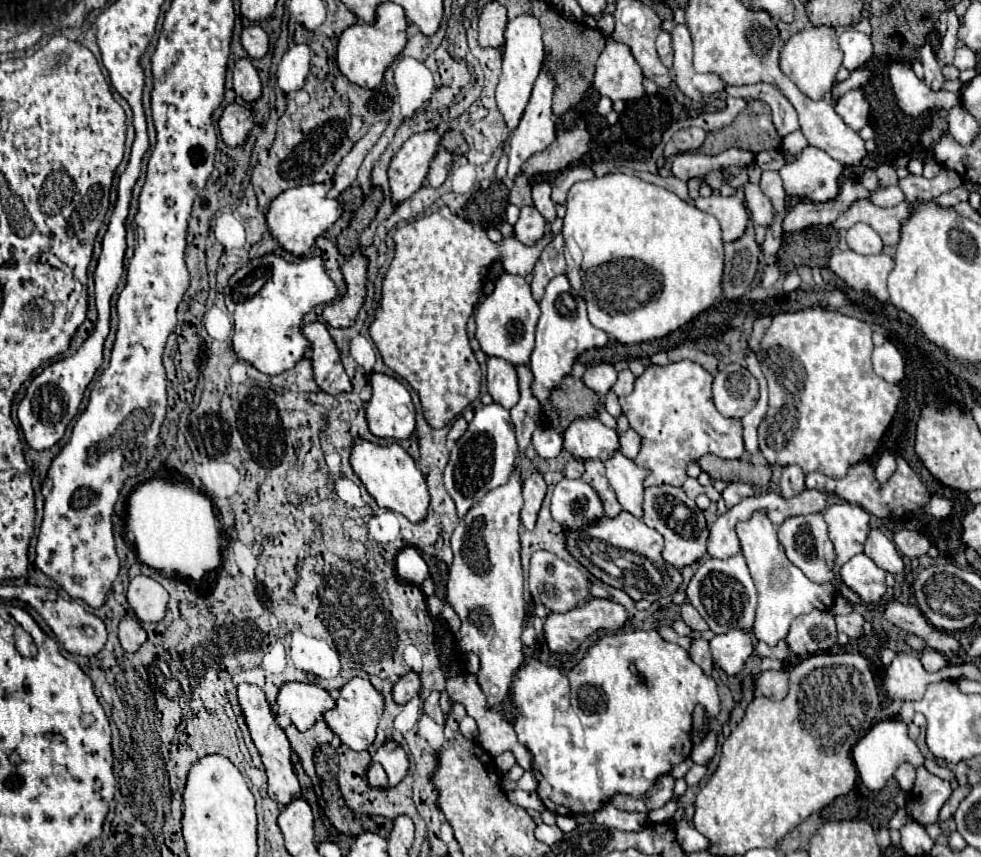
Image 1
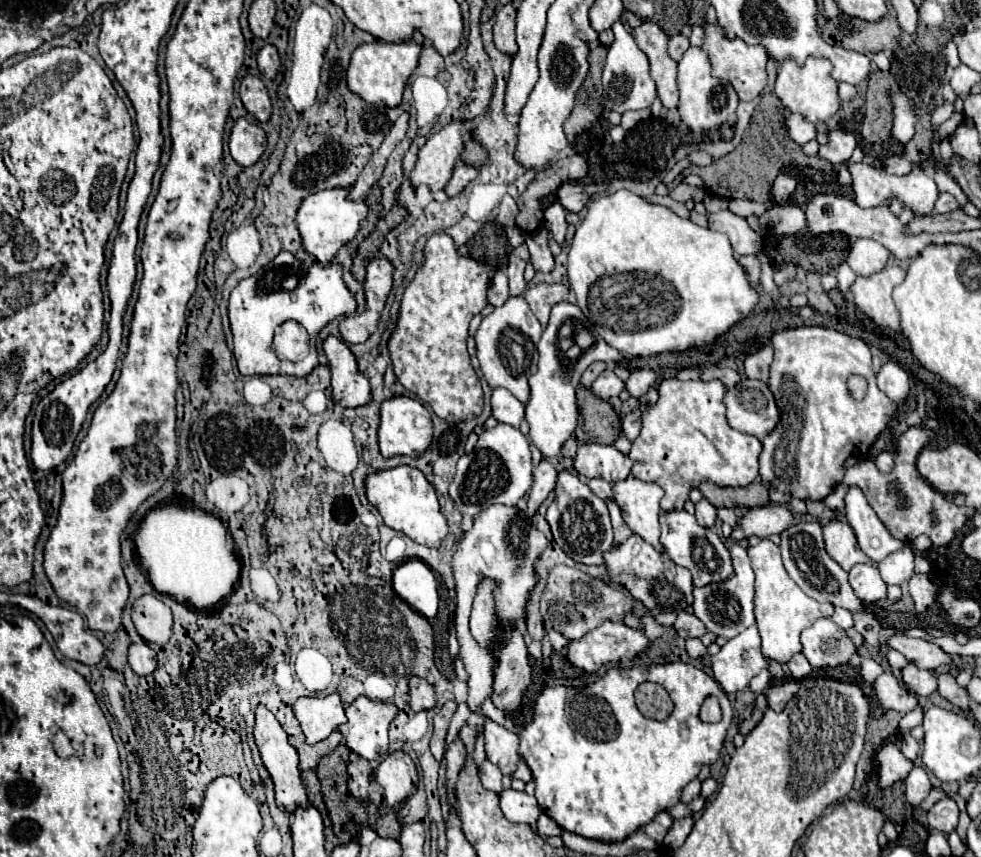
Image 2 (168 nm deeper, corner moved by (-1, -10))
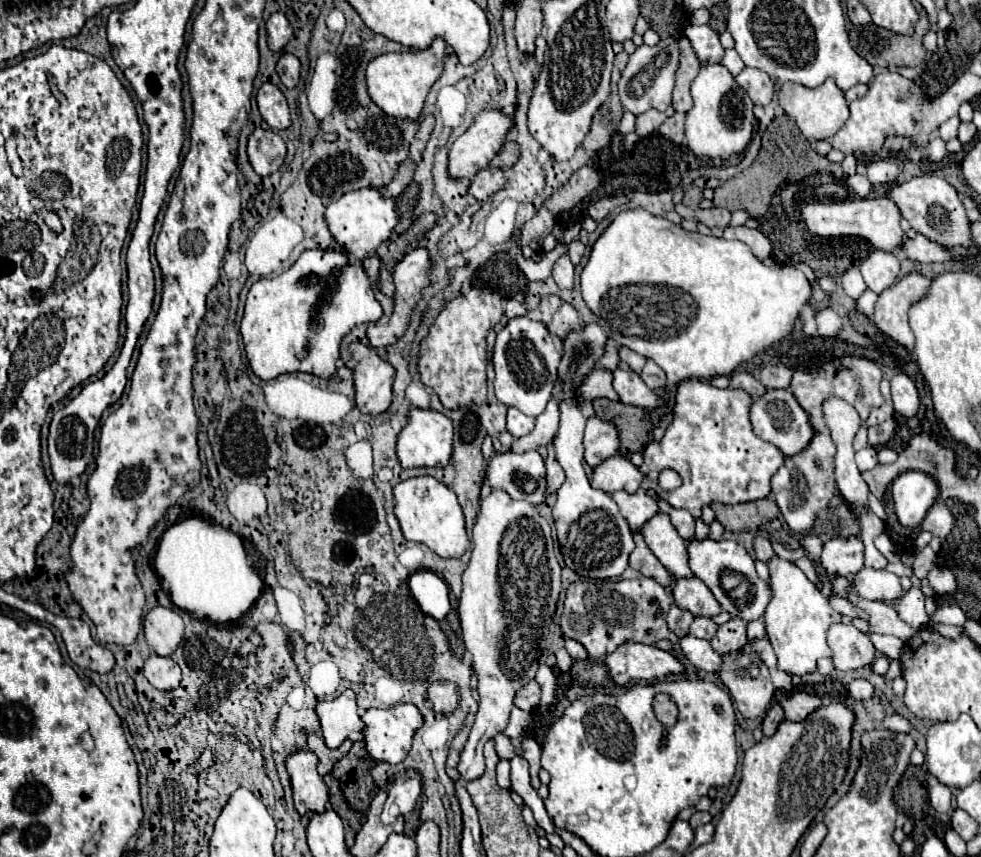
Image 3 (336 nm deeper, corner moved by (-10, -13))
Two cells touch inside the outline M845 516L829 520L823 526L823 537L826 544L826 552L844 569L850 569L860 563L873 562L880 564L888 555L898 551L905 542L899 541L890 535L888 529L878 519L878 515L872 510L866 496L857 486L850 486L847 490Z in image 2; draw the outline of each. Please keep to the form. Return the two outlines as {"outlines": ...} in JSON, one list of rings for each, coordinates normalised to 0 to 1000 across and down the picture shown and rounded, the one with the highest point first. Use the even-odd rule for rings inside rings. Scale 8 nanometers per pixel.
{"outlines":[[[[866,567],[861,586],[860,606],[871,618],[876,639],[887,651],[888,656],[897,658],[905,648],[923,636],[923,632],[907,624],[876,568]]],[[[860,603],[850,604],[840,611],[839,627],[842,644],[860,666],[866,667],[872,659],[888,656],[876,639],[875,628]]]]}

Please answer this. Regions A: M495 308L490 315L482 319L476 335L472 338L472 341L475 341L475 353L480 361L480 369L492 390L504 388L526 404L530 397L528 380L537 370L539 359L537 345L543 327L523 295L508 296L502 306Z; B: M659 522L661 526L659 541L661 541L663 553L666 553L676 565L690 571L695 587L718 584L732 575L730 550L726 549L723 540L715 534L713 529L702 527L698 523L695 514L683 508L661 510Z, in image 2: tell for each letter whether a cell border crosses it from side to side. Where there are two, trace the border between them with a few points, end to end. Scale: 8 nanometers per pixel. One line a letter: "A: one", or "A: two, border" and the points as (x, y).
A: one
B: one

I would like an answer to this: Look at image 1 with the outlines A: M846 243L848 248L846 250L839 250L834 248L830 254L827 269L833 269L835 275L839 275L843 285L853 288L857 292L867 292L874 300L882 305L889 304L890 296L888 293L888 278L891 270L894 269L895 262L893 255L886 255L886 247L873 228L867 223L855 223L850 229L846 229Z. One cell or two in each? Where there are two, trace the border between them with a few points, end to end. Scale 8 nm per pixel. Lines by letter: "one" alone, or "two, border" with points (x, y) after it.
A: two, border (847, 248), (858, 254), (877, 254), (884, 251)

